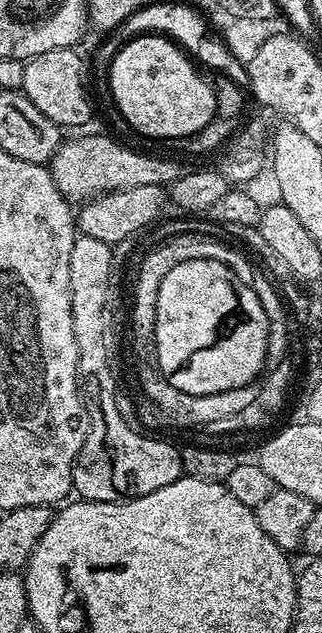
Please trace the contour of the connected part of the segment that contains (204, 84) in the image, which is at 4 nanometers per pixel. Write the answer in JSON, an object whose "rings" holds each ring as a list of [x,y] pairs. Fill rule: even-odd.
{"rings":[[[161,34],[136,36],[118,50],[108,68],[110,92],[119,114],[140,135],[151,136],[155,142],[191,136],[216,115],[216,97],[209,79],[173,39]]]}

